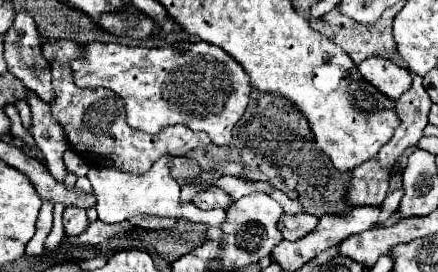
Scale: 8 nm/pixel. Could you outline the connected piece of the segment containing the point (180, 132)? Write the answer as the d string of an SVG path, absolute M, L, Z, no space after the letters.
M56 39L42 45L42 55L52 63L52 85L56 99L50 105L52 115L62 123L66 137L72 149L84 157L90 165L98 167L116 167L132 173L146 173L162 155L176 153L186 155L196 147L206 147L210 137L206 133L196 133L186 125L172 125L159 133L145 133L132 129L124 117L122 99L110 89L80 89L72 81L72 71L68 69L70 61L82 55L82 49L74 41Z

